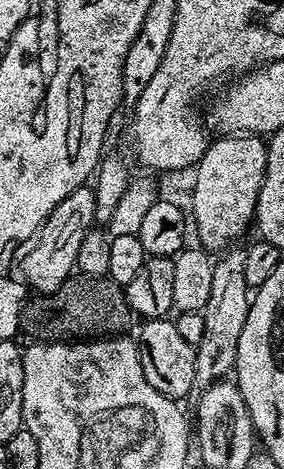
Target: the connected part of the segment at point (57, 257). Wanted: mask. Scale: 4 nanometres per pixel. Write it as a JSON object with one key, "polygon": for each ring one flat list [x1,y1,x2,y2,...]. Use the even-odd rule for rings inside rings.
{"polygon":[[84,185,65,197,56,208,52,208,50,215,43,220,38,233,25,247,21,255,21,258,23,257,21,277,25,285,29,289,31,286,39,295,56,292,56,288,60,288,60,284,66,282,77,267,81,241,94,225,95,192,93,187]]}

